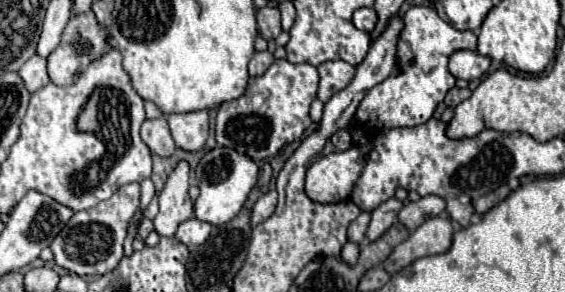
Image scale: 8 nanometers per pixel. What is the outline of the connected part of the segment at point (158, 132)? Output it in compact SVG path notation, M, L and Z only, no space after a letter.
M165 117L145 119L145 123L141 125L141 137L149 145L151 153L155 153L155 155L169 157L175 149L175 143L169 133L169 125L167 125Z

